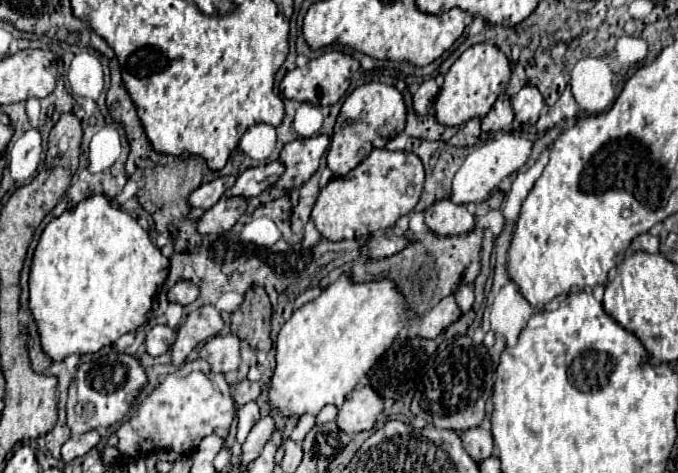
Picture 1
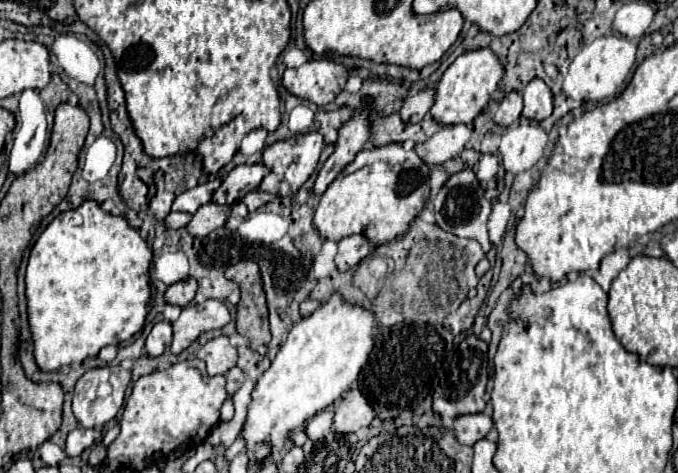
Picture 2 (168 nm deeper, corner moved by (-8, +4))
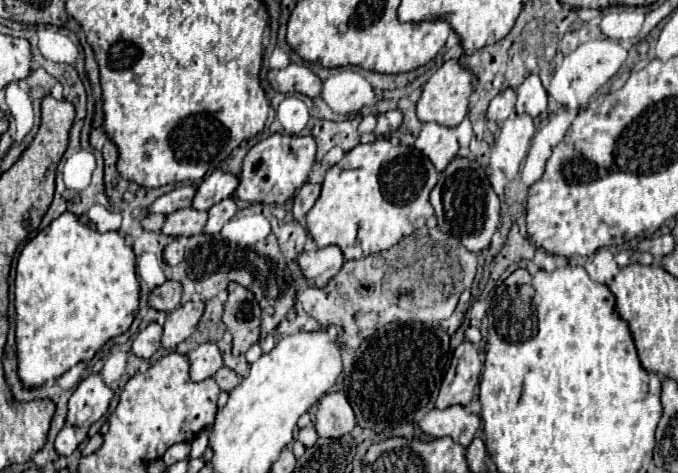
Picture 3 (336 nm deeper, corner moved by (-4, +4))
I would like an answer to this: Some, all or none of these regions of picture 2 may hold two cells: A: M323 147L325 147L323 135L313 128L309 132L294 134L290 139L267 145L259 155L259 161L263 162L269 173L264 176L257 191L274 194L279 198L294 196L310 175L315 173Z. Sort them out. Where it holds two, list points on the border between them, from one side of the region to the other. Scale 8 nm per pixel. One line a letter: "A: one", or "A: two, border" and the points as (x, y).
A: one

